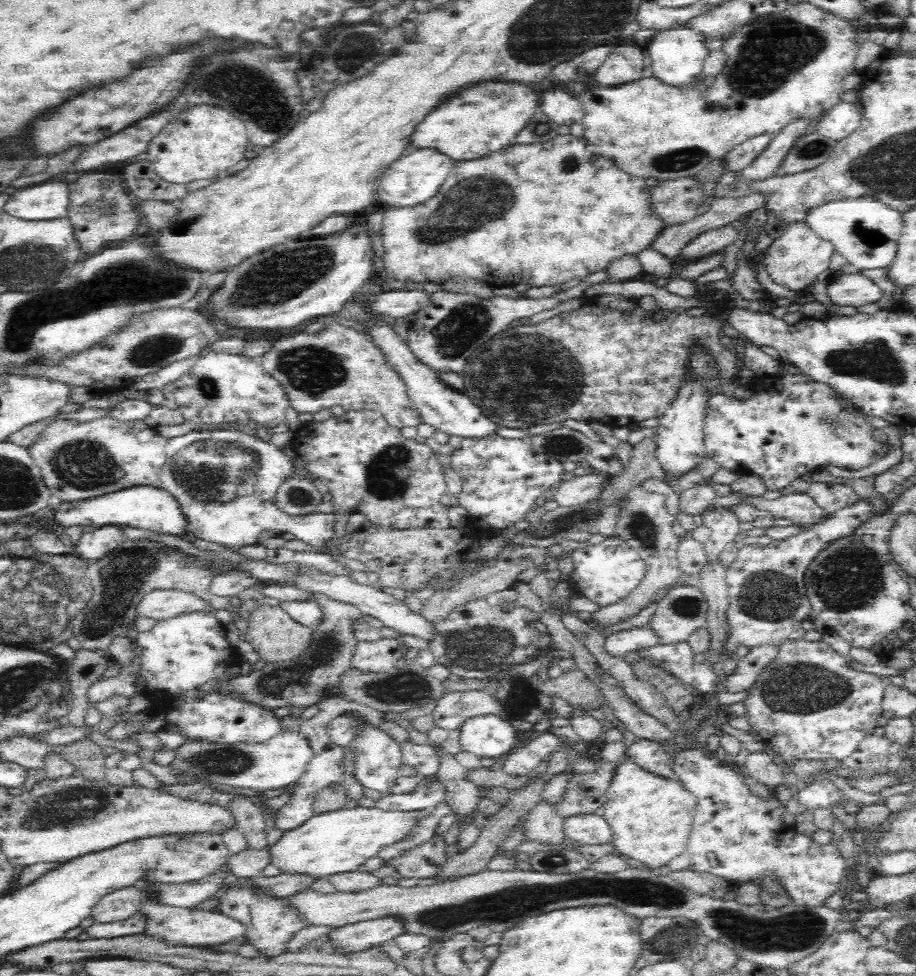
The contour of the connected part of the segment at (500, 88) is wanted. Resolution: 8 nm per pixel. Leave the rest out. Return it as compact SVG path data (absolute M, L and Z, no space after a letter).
M484 84L482 88L470 88L464 96L456 96L436 112L428 114L428 120L412 134L409 150L434 148L453 161L476 160L512 145L518 132L528 124L540 107L541 98L526 84Z

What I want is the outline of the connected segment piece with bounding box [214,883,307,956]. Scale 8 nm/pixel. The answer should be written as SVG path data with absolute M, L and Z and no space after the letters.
M246 883L245 885L228 885L215 892L216 912L220 912L233 918L234 920L244 923L246 930L247 942L258 948L260 955L276 956L288 952L286 944L288 940L298 930L307 926L304 913L296 905L292 905L290 899L274 897L266 893L264 889L256 889L254 885Z

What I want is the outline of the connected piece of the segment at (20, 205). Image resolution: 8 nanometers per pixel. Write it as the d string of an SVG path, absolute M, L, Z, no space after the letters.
M60 178L10 190L10 196L12 198L9 198L3 210L22 220L56 220L68 217L67 211L71 204L71 190L68 183Z

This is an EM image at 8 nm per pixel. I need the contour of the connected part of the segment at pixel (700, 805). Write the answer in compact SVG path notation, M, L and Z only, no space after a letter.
M710 735L705 749L684 749L676 756L673 771L676 779L696 795L696 812L685 851L667 864L670 870L710 873L730 882L732 886L748 884L750 880L773 880L798 906L826 904L826 900L840 890L848 860L842 857L836 845L818 844L808 835L801 835L794 827L787 827L784 819L786 805L776 794L764 799L752 793L746 783L746 778L751 778L746 766L720 760L716 753L718 747L719 739L716 735Z

